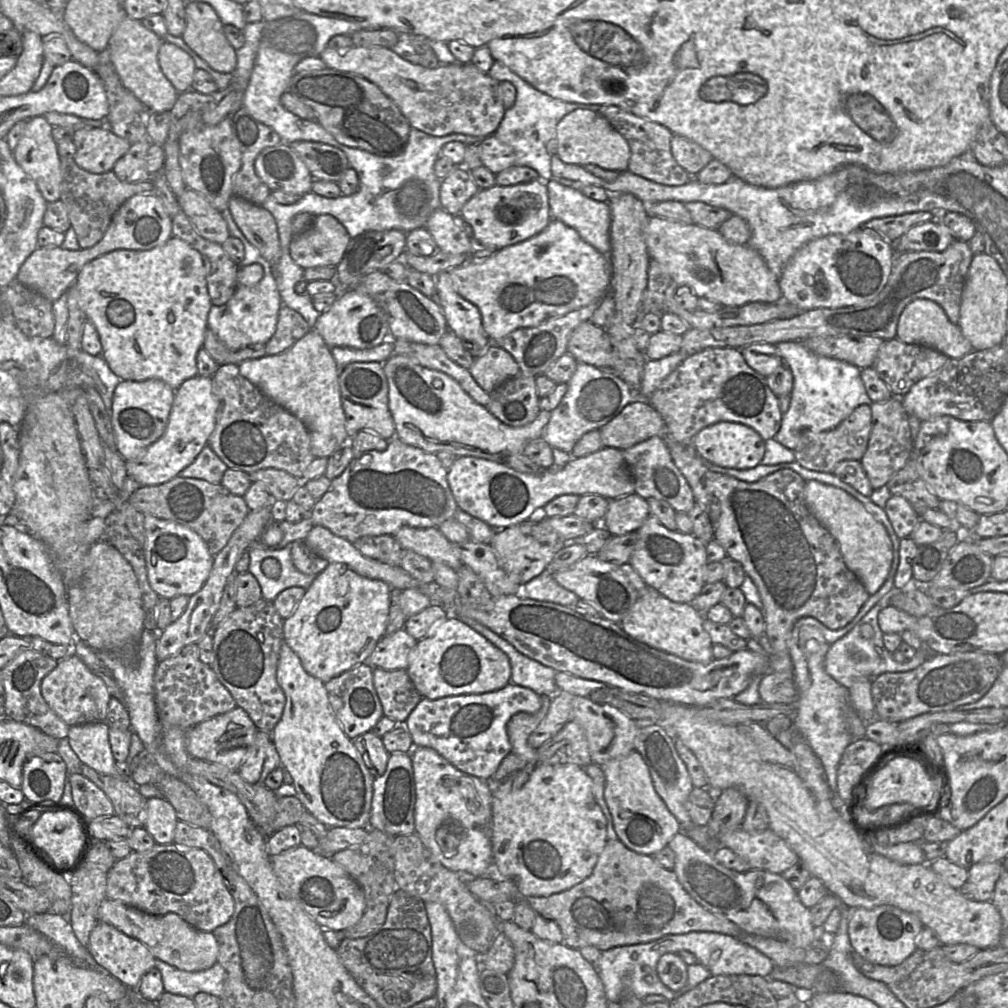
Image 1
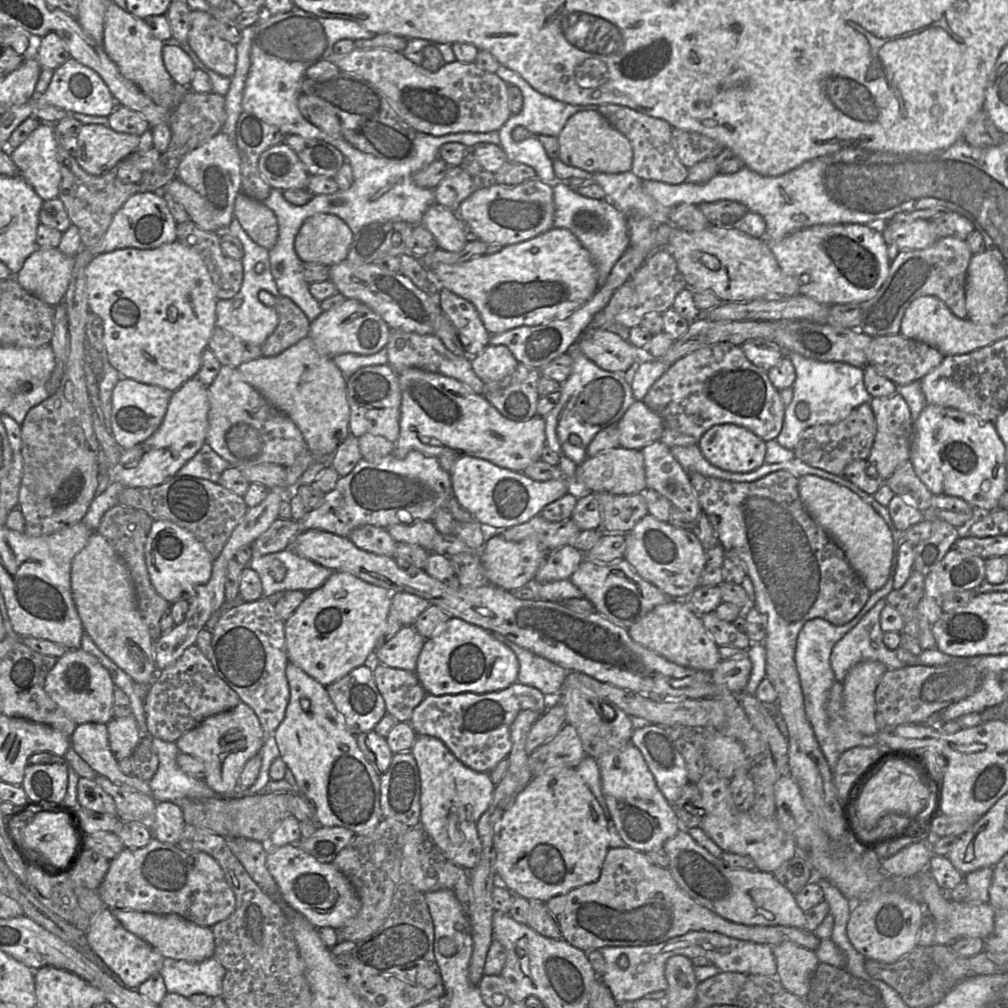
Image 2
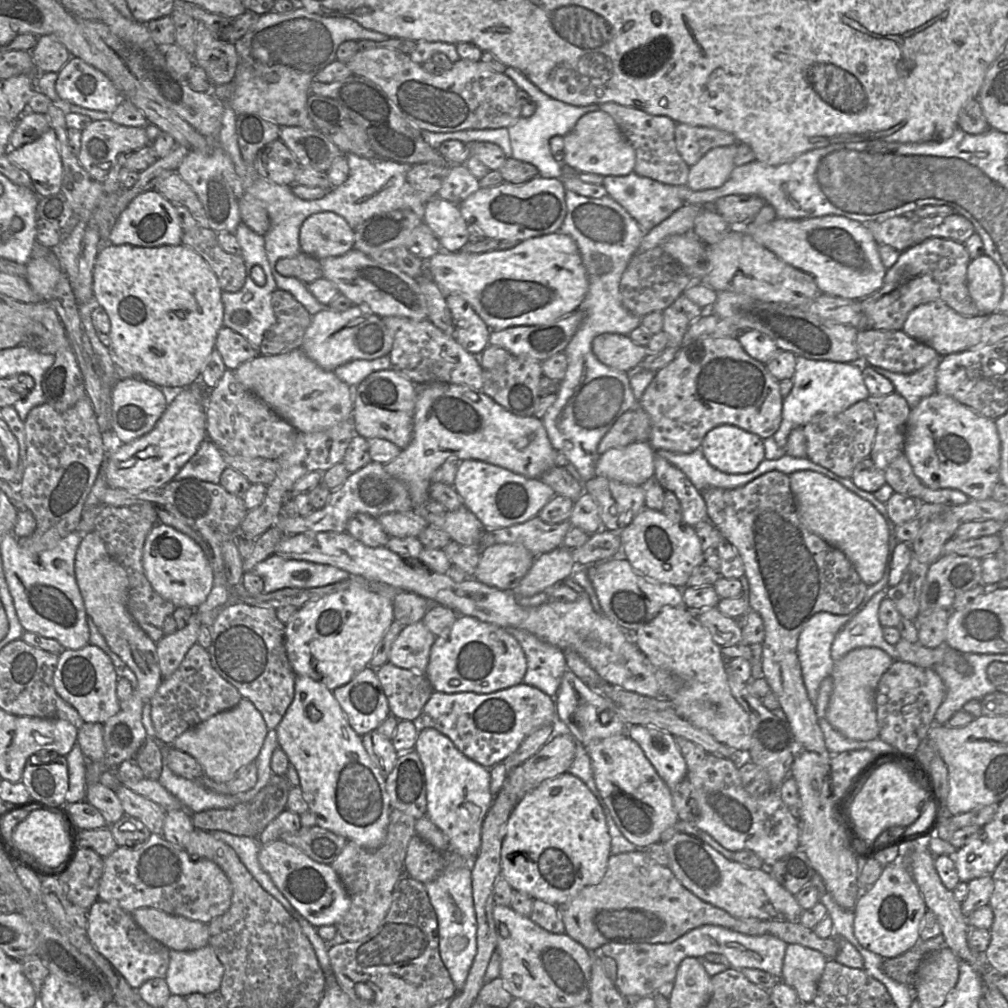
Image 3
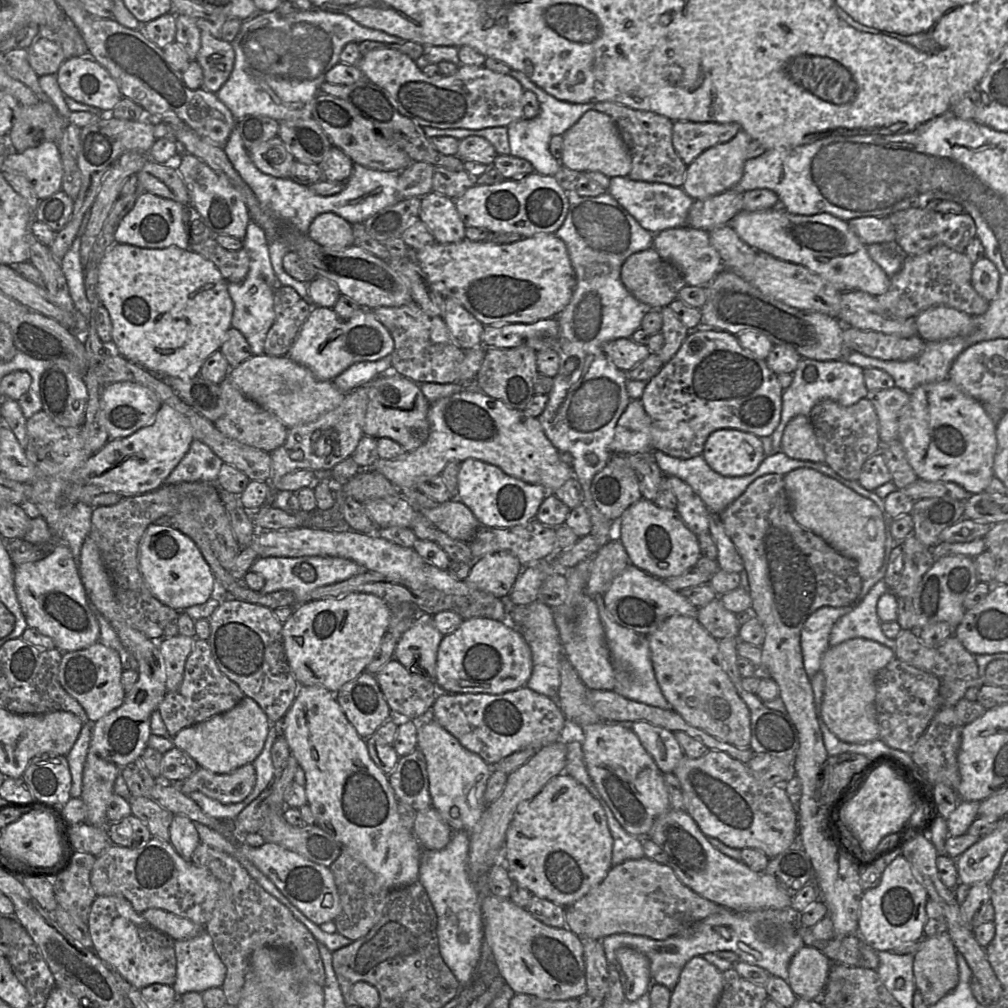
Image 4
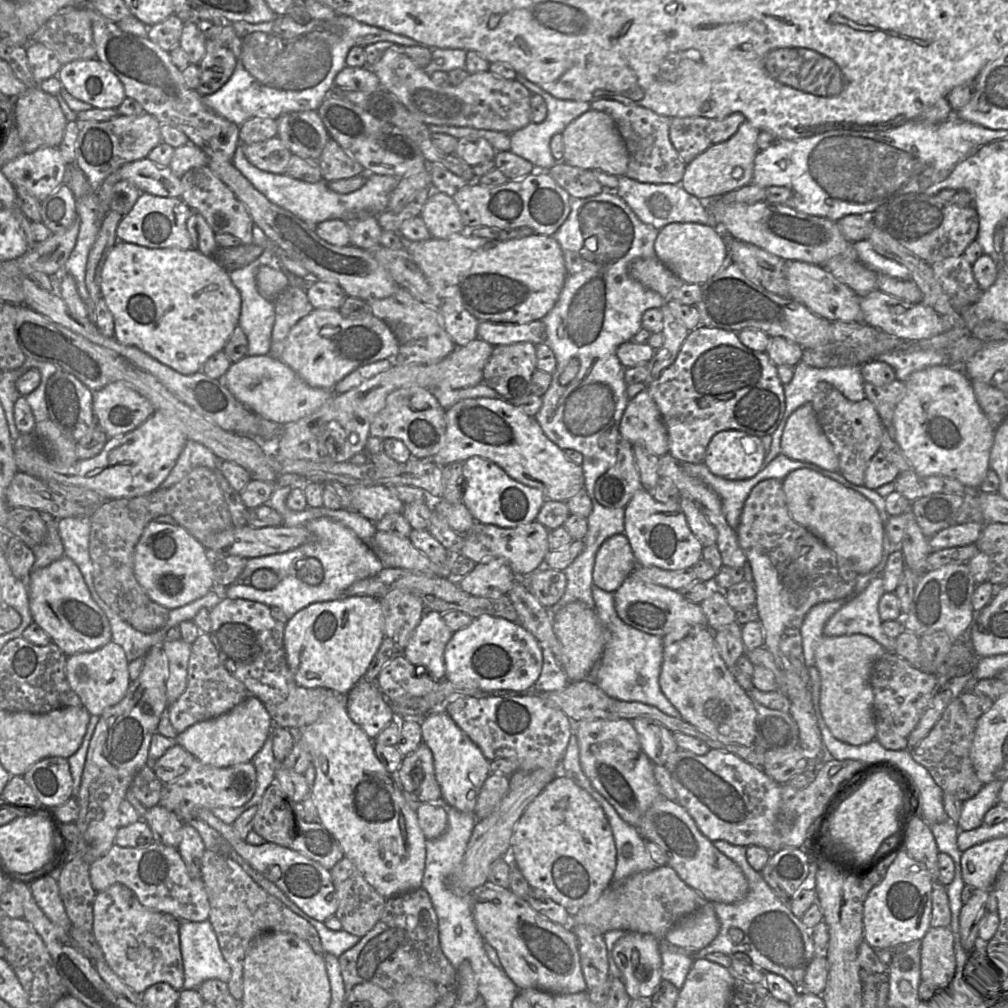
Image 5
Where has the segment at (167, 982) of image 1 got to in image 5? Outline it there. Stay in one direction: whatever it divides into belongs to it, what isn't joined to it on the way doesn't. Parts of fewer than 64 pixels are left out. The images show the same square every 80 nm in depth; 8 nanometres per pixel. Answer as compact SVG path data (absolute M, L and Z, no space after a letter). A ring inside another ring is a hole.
M181 921L180 948L184 967L183 989L197 989L208 979L228 982L229 964L224 959L211 922Z

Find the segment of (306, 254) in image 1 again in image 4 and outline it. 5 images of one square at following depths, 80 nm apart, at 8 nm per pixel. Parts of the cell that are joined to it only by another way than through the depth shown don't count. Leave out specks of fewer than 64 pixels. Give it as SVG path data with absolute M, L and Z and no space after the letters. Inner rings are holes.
M322 213L315 217L307 234L317 244L334 250L354 244L353 226L334 213Z

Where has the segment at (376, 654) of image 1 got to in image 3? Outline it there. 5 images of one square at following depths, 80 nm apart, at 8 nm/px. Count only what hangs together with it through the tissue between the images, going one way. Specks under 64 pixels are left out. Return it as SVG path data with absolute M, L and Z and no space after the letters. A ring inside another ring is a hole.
M422 621L405 626L391 646L388 662L425 675L435 639Z

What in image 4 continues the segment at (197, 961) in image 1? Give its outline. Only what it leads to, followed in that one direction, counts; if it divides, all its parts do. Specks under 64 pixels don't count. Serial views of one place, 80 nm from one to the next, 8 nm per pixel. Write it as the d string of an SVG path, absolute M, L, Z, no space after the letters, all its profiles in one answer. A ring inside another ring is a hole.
M149 908L141 914L154 928L175 941L193 938L205 930L205 926L160 908Z

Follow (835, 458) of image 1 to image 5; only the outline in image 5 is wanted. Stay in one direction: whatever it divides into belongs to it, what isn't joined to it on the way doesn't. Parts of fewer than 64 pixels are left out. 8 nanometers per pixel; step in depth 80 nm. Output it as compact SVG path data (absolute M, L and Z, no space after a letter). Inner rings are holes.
M821 381L817 385L812 405L818 423L838 457L839 472L849 482L855 485L864 485L866 469L872 457L881 449L883 437L883 423L874 404L867 398L859 402L850 401L831 384Z

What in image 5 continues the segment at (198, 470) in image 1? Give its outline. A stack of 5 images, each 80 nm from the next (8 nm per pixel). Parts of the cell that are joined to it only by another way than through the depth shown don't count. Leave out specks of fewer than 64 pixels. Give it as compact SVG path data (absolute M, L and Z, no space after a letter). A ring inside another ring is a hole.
M187 440L176 464L160 485L160 488L170 488L183 479L192 469L205 466L216 471L220 469L220 459L204 444Z

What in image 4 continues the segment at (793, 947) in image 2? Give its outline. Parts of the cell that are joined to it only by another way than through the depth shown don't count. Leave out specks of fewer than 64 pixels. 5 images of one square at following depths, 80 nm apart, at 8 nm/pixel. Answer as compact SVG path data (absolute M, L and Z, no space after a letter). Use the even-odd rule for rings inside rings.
M803 946L790 961L788 985L800 999L820 999L831 965L832 962L818 949Z

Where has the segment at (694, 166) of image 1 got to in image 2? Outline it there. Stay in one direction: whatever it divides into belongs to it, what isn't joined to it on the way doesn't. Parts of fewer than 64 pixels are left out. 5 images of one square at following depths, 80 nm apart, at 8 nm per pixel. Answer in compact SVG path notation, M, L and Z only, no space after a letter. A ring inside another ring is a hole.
M672 128L671 145L687 169L708 158L716 158L724 149L719 142L709 137L676 128Z

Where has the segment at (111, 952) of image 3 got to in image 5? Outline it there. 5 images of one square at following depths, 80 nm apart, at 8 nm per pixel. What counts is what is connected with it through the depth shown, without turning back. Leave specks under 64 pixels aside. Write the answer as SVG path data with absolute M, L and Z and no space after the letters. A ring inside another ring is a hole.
M116 883L97 892L93 902L92 933L101 947L106 964L136 994L159 982L170 984L180 991L184 983L184 967L180 948L179 930L181 921L171 914L153 911L144 907L132 890Z

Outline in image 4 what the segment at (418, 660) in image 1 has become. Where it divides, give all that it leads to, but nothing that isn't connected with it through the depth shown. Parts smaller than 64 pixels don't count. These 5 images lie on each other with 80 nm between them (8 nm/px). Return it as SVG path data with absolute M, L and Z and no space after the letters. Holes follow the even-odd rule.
M487 617L469 618L463 620L461 625L451 634L443 637L437 652L437 663L436 673L434 681L441 692L448 693L460 693L460 692L471 692L471 693L486 693L486 694L501 694L507 691L516 690L520 687L526 686L532 672L532 655L531 650L524 640L523 636L514 629L508 621L495 620Z

